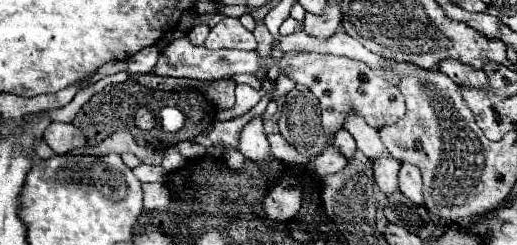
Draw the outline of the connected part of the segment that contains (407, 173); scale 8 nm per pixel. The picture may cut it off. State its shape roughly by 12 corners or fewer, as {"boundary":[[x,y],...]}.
{"boundary":[[404,163],[400,191],[416,205],[424,205],[422,175]]}

